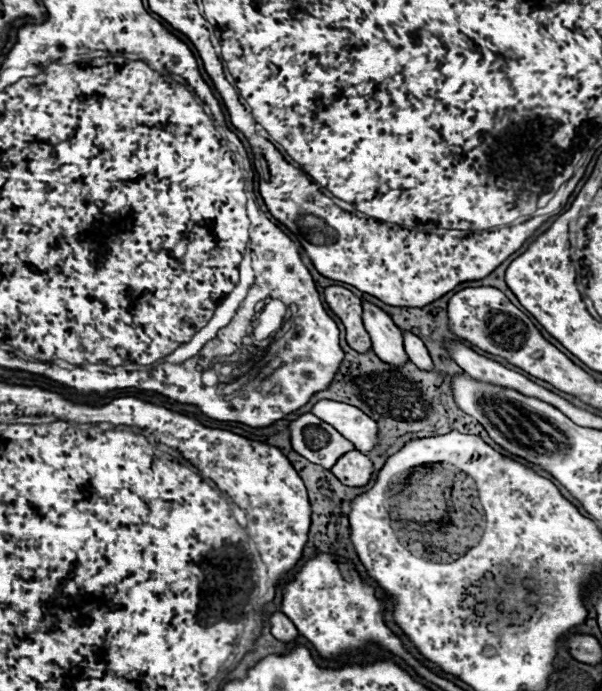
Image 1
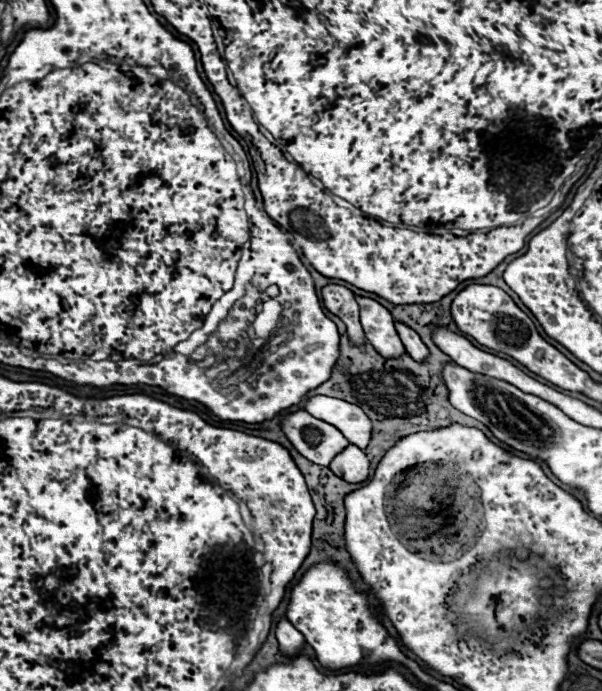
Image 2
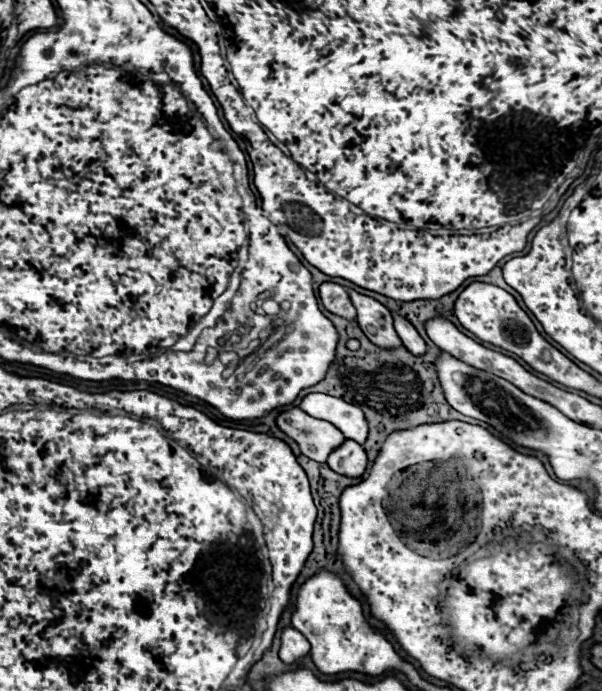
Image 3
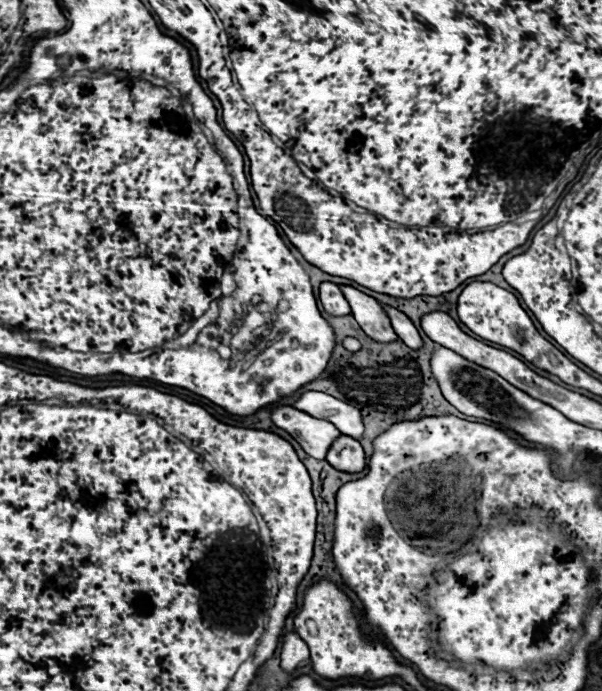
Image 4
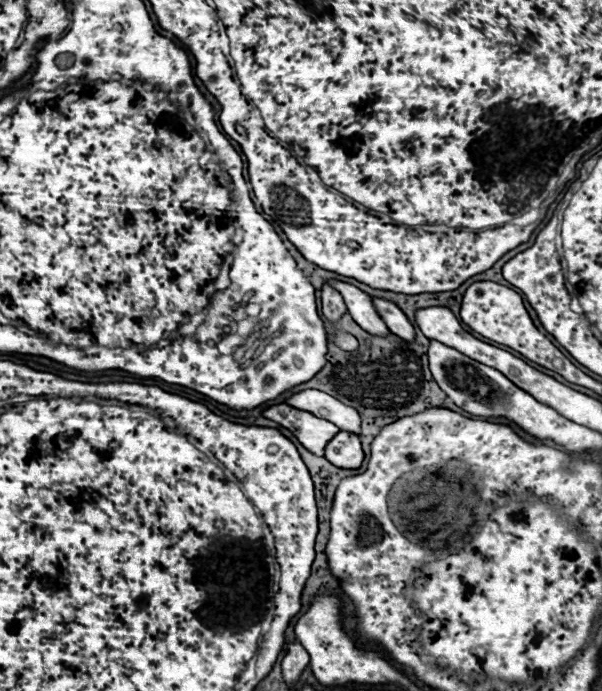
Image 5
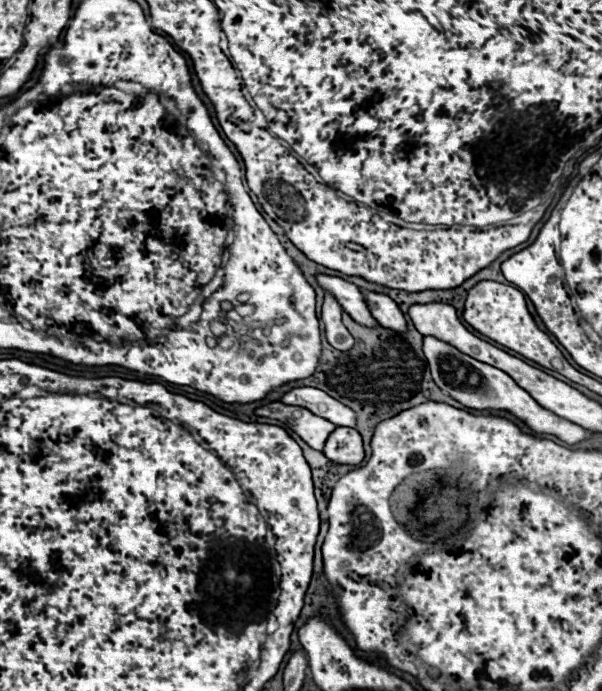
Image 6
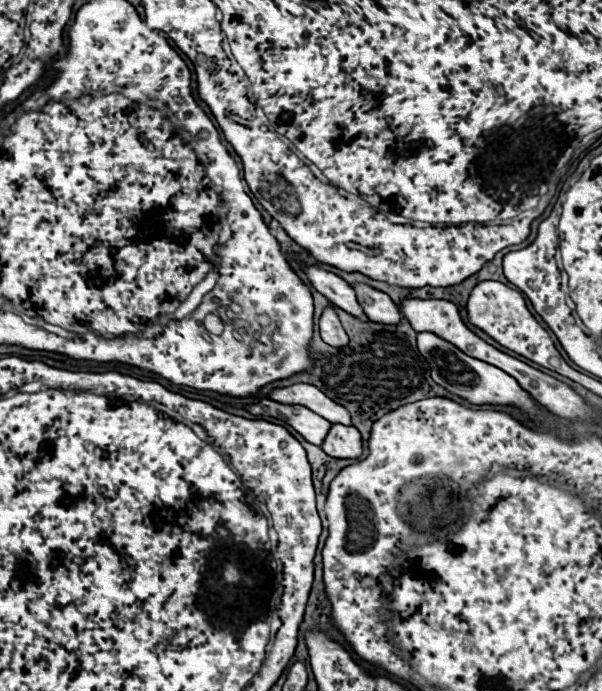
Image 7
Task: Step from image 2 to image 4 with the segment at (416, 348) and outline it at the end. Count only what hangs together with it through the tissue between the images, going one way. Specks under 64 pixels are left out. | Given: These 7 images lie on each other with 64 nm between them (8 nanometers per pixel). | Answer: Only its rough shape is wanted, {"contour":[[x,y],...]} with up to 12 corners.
{"contour":[[382,304],[396,336],[410,348],[422,346],[416,326],[400,310]]}

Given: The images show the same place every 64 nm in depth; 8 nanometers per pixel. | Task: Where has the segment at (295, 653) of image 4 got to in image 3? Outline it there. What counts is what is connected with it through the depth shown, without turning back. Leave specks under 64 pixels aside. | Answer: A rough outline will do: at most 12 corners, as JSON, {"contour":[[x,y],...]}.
{"contour":[[284,628],[280,658],[294,664],[310,652],[308,640]]}

